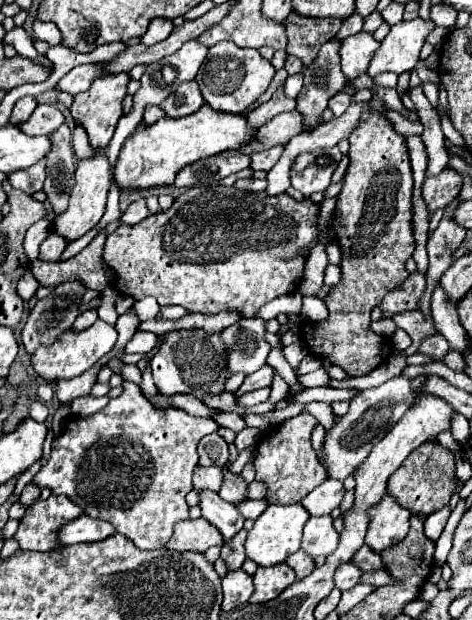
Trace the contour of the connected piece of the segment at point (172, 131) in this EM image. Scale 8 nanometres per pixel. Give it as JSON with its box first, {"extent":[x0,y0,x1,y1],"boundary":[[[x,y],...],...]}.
{"extent":[114,105,256,191],"boundary":[[[202,105],[196,113],[182,117],[182,119],[160,119],[154,125],[148,125],[146,129],[134,131],[118,157],[114,179],[120,185],[120,189],[128,191],[140,191],[140,189],[152,189],[152,187],[166,187],[174,183],[176,173],[198,159],[212,157],[224,151],[240,149],[248,145],[256,137],[256,129],[248,127],[246,115],[230,115],[214,111],[210,105]]]}

